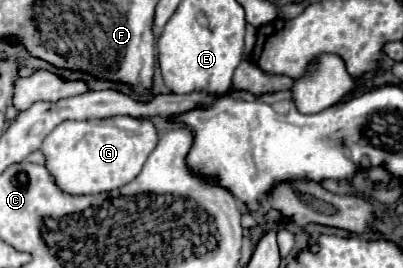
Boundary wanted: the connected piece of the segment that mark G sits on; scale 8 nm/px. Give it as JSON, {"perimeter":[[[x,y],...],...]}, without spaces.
{"perimeter":[[[108,117],[60,123],[42,143],[46,167],[66,193],[102,193],[130,183],[158,143],[154,125],[146,119]]]}

